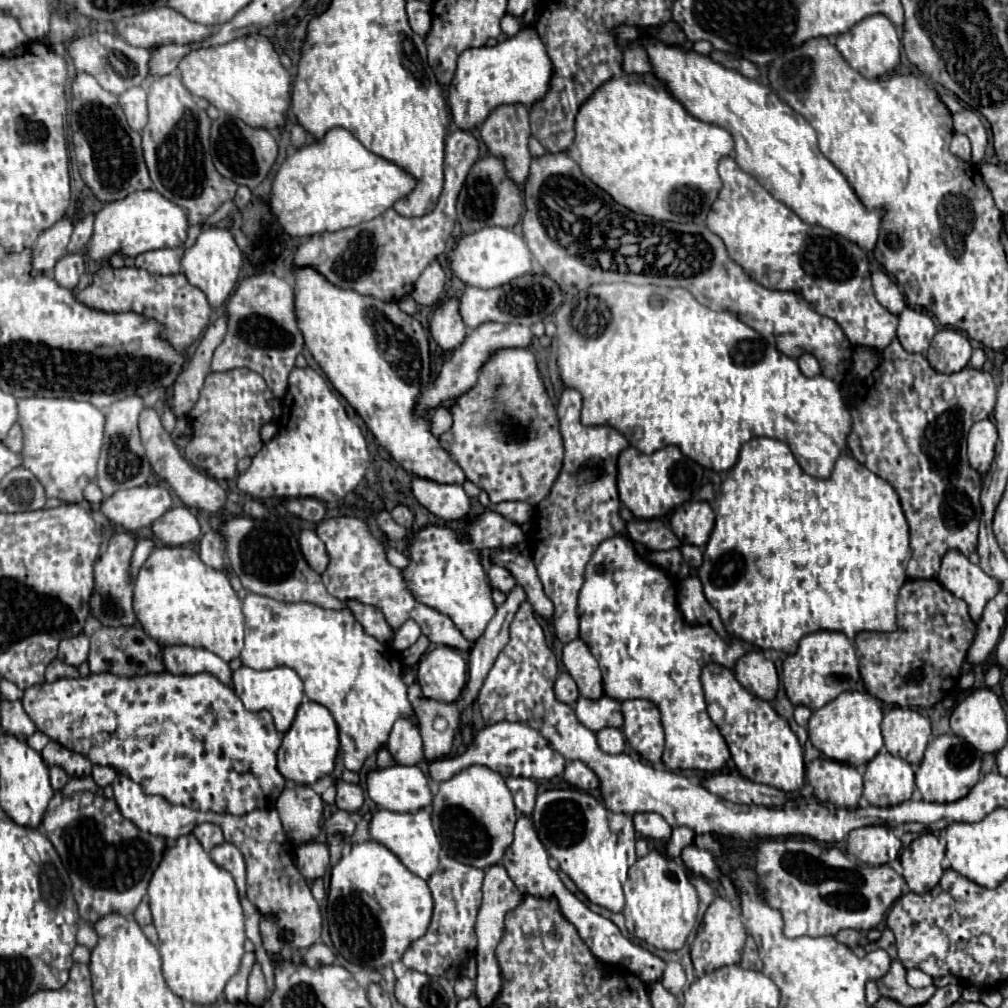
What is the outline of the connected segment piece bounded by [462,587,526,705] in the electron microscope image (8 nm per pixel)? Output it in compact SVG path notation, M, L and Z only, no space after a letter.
M522 587L512 589L508 593L506 603L496 611L496 615L488 623L482 637L470 649L470 669L468 669L470 679L466 685L466 695L462 697L466 705L470 705L478 697L478 691L480 691L480 685L484 683L484 677L492 669L500 649L504 649L504 645L508 643L510 623L512 623L522 601L526 601L524 589Z

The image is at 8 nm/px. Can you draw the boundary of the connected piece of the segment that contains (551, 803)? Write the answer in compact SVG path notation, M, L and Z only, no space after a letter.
M550 789L538 793L536 807L530 815L532 825L540 837L540 843L548 849L548 855L560 863L560 869L576 883L576 887L596 905L606 907L610 911L622 911L624 893L622 883L626 881L628 867L636 863L636 831L632 825L632 817L626 813L612 813L602 803L598 803L592 795L580 789Z

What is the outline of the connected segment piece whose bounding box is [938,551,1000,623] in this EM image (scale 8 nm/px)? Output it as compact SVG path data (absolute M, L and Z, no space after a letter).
M948 551L942 557L938 581L952 591L952 595L964 599L970 609L970 617L978 623L984 605L1000 591L1000 581L986 575L978 565L972 565L960 551Z

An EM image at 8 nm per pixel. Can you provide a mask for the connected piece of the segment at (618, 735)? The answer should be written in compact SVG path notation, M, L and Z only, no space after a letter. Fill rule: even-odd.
M606 727L606 729L600 729L596 737L598 737L600 749L606 753L624 753L626 751L626 739L620 729Z

